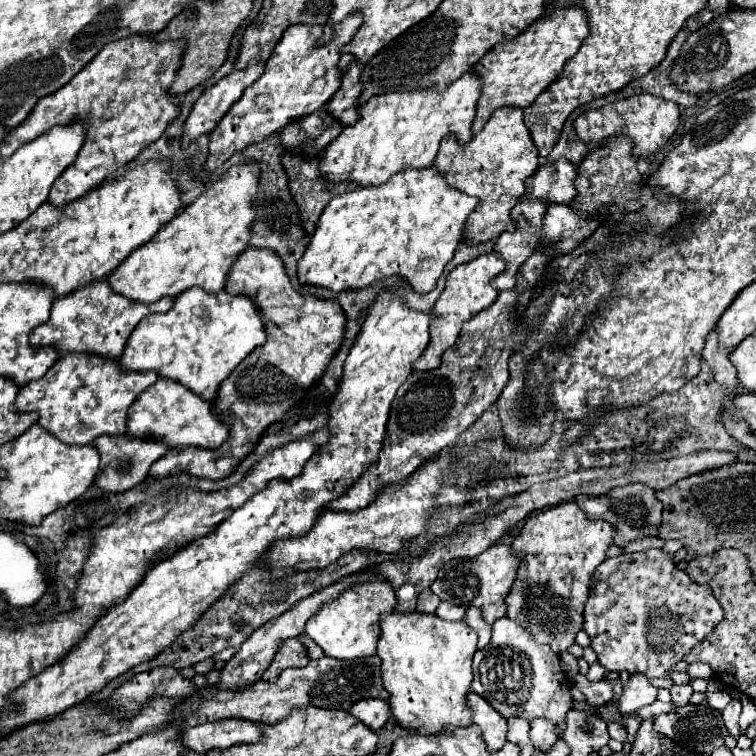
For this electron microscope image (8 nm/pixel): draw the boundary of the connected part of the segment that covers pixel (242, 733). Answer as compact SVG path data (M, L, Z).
M219 719L203 723L181 733L181 741L195 753L207 753L213 749L227 749L241 743L257 743L261 739L261 727L253 721L243 719Z

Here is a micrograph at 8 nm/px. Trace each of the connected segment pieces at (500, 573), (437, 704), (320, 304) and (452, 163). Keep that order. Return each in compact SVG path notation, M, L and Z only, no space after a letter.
M493 545L487 551L483 551L479 557L463 559L463 561L459 559L447 561L441 567L439 577L435 579L431 589L437 597L441 597L441 601L451 601L465 607L471 607L471 605L479 607L483 615L487 615L487 621L493 623L495 619L505 617L505 597L515 581L517 563L519 559L509 545Z
M389 613L381 617L381 639L377 647L377 655L381 659L381 679L385 689L389 691L389 709L393 721L411 729L419 735L437 735L447 727L469 727L473 723L473 711L467 707L467 693L473 681L473 653L477 651L477 633L469 629L465 621L445 621L437 615L425 613Z
M247 247L231 267L225 291L229 295L245 295L257 303L267 341L257 347L249 359L241 361L219 387L215 411L229 425L227 441L219 449L187 447L185 451L167 451L165 477L167 473L173 475L173 469L177 467L213 481L229 477L255 449L267 425L279 421L289 411L299 395L299 385L309 389L317 383L343 341L345 315L339 303L297 293L289 283L283 261L271 249Z
M501 107L487 121L483 131L469 141L469 145L463 147L455 137L445 137L433 165L453 189L479 199L477 207L467 217L461 235L463 241L479 245L497 239L503 231L515 229L509 213L525 193L525 179L537 171L539 155L531 133L523 123L523 109Z

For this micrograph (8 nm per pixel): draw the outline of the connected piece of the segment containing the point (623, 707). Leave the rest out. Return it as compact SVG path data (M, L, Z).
M633 673L631 679L623 685L623 693L615 703L621 715L629 715L645 705L651 705L655 699L657 687L649 685L649 679L643 673Z

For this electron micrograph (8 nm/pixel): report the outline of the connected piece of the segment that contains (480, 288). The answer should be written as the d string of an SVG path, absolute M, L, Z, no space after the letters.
M495 253L489 255L481 255L469 263L457 265L449 275L447 275L447 285L443 289L443 293L439 295L437 303L433 305L433 325L431 327L431 341L425 349L425 353L413 363L413 369L417 371L429 371L435 369L437 365L441 365L441 355L443 351L447 351L449 347L453 347L461 335L461 325L465 321L469 321L471 317L475 317L479 311L487 309L489 305L493 305L493 301L497 299L497 291L491 287L491 279L495 275L499 275L505 269L505 261L499 259Z

